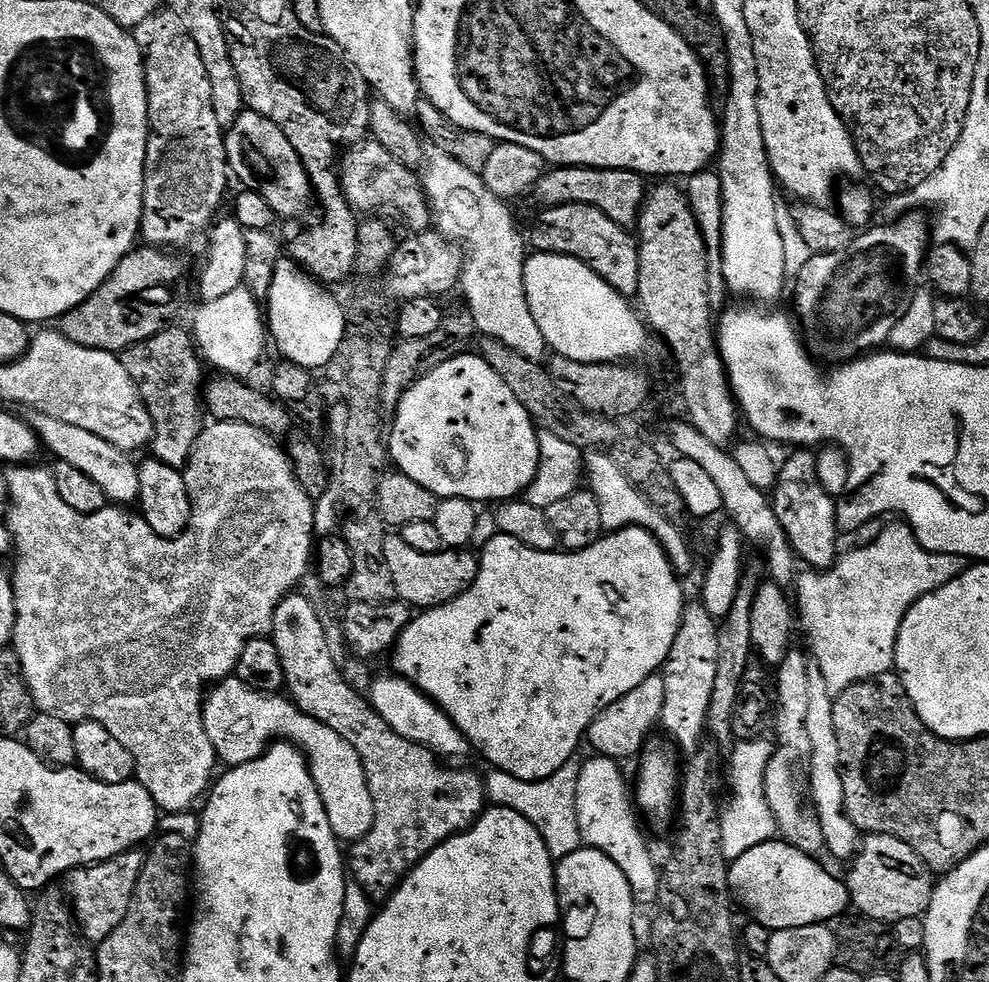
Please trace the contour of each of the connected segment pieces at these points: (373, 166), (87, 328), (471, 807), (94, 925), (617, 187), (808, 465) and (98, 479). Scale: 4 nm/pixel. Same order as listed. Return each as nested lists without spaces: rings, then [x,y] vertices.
[[[375,142],[353,144],[339,157],[338,175],[340,188],[357,213],[372,214],[375,208],[393,208],[412,227],[413,233],[426,232],[433,227],[432,208],[421,177],[413,169],[402,166],[386,146]]]
[[[136,246],[114,266],[110,278],[74,310],[58,321],[58,330],[70,342],[90,350],[122,353],[146,338],[154,338],[180,312],[188,296],[188,272],[179,255],[155,246]]]
[[[300,595],[287,596],[278,606],[278,610],[274,610],[270,638],[278,650],[286,692],[292,703],[297,704],[307,716],[318,718],[322,726],[330,726],[330,730],[342,734],[342,738],[346,738],[346,742],[350,742],[350,746],[358,750],[358,758],[362,758],[366,782],[370,786],[370,798],[374,798],[374,826],[370,834],[351,845],[350,876],[360,884],[368,897],[380,902],[411,869],[422,862],[422,858],[426,858],[426,854],[430,854],[451,836],[465,832],[476,823],[476,819],[486,810],[486,780],[483,775],[479,776],[468,768],[460,768],[464,766],[449,766],[429,748],[423,748],[394,734],[394,730],[390,730],[390,726],[386,726],[382,717],[372,709],[371,703],[348,685],[347,678],[343,676],[344,672],[334,664],[330,654],[326,622],[320,617],[319,610],[306,597]]]
[[[133,850],[118,854],[114,860],[106,860],[103,864],[73,868],[67,873],[66,892],[70,897],[79,931],[87,943],[89,940],[92,946],[98,946],[103,940],[110,938],[110,934],[114,934],[118,926],[122,926],[122,918],[126,918],[130,910],[130,902],[134,898],[134,890],[142,874],[144,858],[143,851]]]
[[[556,166],[545,171],[540,177],[530,196],[540,203],[541,209],[557,208],[560,204],[585,204],[594,206],[594,210],[602,210],[606,218],[618,222],[618,226],[631,229],[640,219],[640,207],[644,205],[646,195],[646,180],[638,172],[628,172],[625,168],[574,168],[571,166]]]
[[[796,450],[788,461],[781,463],[776,486],[770,503],[782,530],[790,542],[792,551],[809,569],[827,570],[838,559],[838,504],[818,482],[816,456],[808,450]]]
[[[29,411],[26,421],[36,432],[36,436],[40,439],[41,445],[45,449],[48,448],[57,457],[55,458],[61,464],[69,464],[78,470],[82,470],[82,474],[86,474],[86,478],[96,482],[98,486],[102,486],[102,490],[108,495],[109,501],[116,506],[132,506],[139,501],[140,487],[138,486],[138,474],[140,473],[137,461],[129,453],[124,452],[118,446],[110,446],[110,442],[106,442],[106,438],[98,438],[98,434],[90,434],[90,430],[82,430],[78,426],[70,426],[70,422],[61,422],[58,418],[50,418],[50,414],[42,414],[41,412]]]

